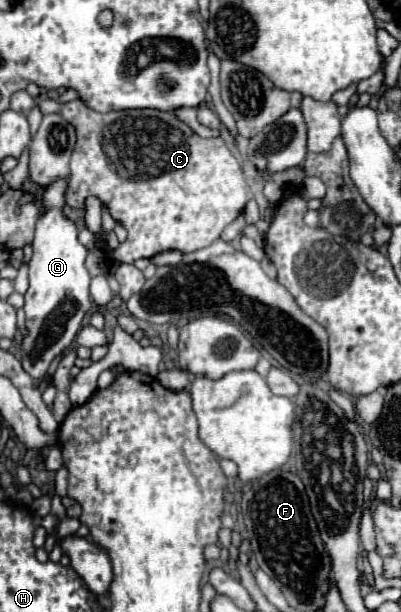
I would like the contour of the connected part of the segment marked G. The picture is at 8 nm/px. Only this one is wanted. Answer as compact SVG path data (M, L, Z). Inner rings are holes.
M56 180L46 188L42 196L46 212L36 224L36 236L32 242L34 254L30 260L30 288L24 294L28 334L20 344L20 362L34 382L44 378L50 362L72 344L82 326L82 318L90 310L90 274L84 268L88 250L78 242L76 224L62 212L66 186L66 180Z

